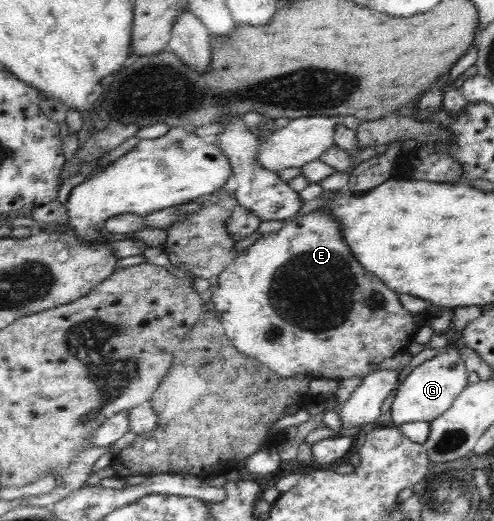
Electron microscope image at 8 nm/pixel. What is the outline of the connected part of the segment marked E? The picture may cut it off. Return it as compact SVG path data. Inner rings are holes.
M313 211L313 214L309 216L300 216L294 221L285 222L279 230L259 237L252 245L237 253L237 256L227 264L227 268L224 268L217 277L218 288L213 292L210 301L215 306L216 311L220 313L227 339L241 355L255 359L269 372L272 372L272 375L279 376L280 379L289 380L289 378L297 378L297 376L307 376L308 378L325 378L340 382L351 380L351 378L363 380L365 376L379 372L381 364L385 362L384 360L393 358L399 353L403 354L414 346L414 338L418 332L414 316L399 303L398 294L385 288L385 284L375 276L363 272L359 262L351 256L347 243L343 242L339 223L335 223L335 219L327 213Z

